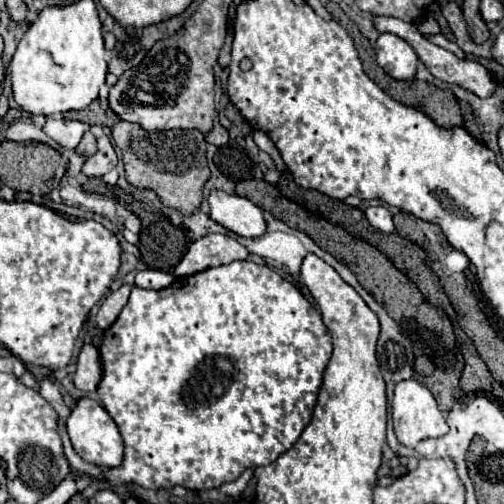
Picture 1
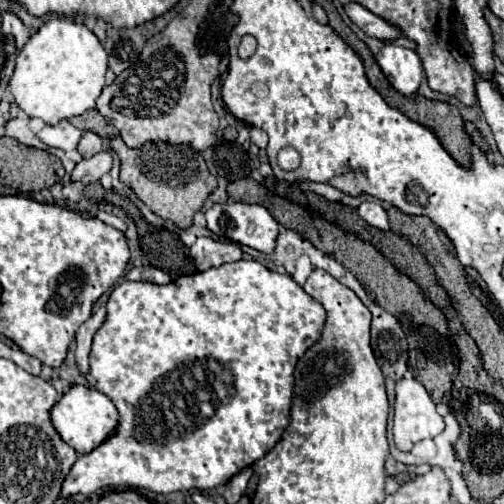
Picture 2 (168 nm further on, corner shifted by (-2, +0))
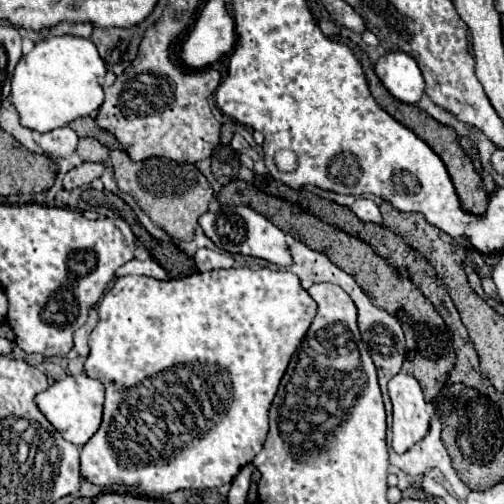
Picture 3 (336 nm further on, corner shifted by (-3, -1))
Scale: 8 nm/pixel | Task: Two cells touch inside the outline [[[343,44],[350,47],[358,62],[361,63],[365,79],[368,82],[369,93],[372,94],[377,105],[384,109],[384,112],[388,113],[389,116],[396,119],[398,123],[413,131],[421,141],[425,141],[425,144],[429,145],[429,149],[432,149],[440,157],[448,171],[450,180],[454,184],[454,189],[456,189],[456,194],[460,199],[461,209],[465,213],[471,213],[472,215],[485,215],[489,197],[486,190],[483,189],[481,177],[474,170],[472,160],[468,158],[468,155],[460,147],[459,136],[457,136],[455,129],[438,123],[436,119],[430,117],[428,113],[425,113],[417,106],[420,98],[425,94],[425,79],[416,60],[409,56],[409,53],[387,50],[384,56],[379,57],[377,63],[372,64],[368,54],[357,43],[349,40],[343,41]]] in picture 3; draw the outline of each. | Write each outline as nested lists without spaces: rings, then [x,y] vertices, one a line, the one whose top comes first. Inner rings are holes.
[[[351,40],[343,41],[343,44],[350,47],[351,51],[354,52],[354,56],[357,57],[358,62],[361,63],[365,79],[368,82],[369,93],[372,94],[377,105],[384,109],[384,112],[388,113],[389,116],[396,119],[398,123],[401,123],[404,127],[413,131],[421,141],[425,141],[425,144],[429,145],[429,149],[432,149],[432,151],[440,157],[440,160],[442,160],[448,171],[450,180],[452,180],[452,183],[454,184],[454,189],[456,189],[456,194],[458,194],[458,199],[460,199],[461,209],[465,211],[465,213],[471,213],[472,215],[485,215],[489,197],[486,190],[483,189],[481,177],[479,177],[478,172],[474,170],[472,160],[468,158],[468,155],[466,155],[465,151],[460,147],[459,136],[457,136],[455,129],[445,127],[445,125],[438,123],[436,119],[433,119],[428,113],[419,109],[417,105],[402,103],[402,101],[398,101],[398,99],[392,97],[392,94],[389,93],[388,89],[382,85],[382,82],[376,76],[375,66],[371,63],[368,54],[364,52],[357,43],[354,43]]]
[[[387,50],[374,66],[376,76],[392,97],[409,105],[419,103],[425,94],[425,79],[409,53]]]

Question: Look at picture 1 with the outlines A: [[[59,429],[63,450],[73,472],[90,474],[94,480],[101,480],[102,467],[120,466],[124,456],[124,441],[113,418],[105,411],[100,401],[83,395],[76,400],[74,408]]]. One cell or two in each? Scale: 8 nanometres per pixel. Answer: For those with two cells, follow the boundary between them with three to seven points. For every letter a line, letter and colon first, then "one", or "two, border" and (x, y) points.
A: two, border (62, 427), (66, 430), (72, 448), (84, 459), (100, 468)

